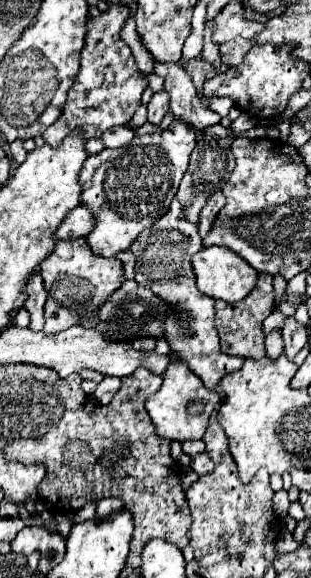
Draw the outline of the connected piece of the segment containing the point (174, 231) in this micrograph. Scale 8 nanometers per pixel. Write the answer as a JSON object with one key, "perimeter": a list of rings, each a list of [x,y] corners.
{"perimeter":[[[173,200],[169,212],[155,222],[151,230],[145,230],[135,240],[135,246],[131,246],[131,252],[135,254],[135,282],[139,286],[147,286],[153,290],[155,296],[165,300],[177,318],[165,318],[163,322],[163,336],[171,348],[181,360],[189,364],[193,372],[197,372],[199,378],[203,378],[205,386],[214,390],[225,374],[237,370],[243,366],[243,358],[233,358],[221,352],[219,348],[219,336],[215,330],[215,300],[207,298],[203,292],[195,286],[195,274],[191,266],[191,258],[195,252],[201,250],[201,238],[197,232],[197,226],[191,226],[183,218],[183,212],[179,210],[179,202]]]}

